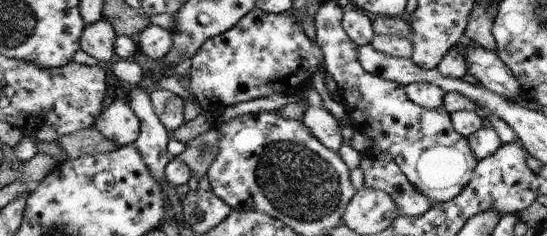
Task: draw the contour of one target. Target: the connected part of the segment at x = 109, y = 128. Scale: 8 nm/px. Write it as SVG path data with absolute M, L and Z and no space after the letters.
M121 91L114 92L111 105L105 107L92 128L100 131L116 147L133 144L140 135L140 119Z

